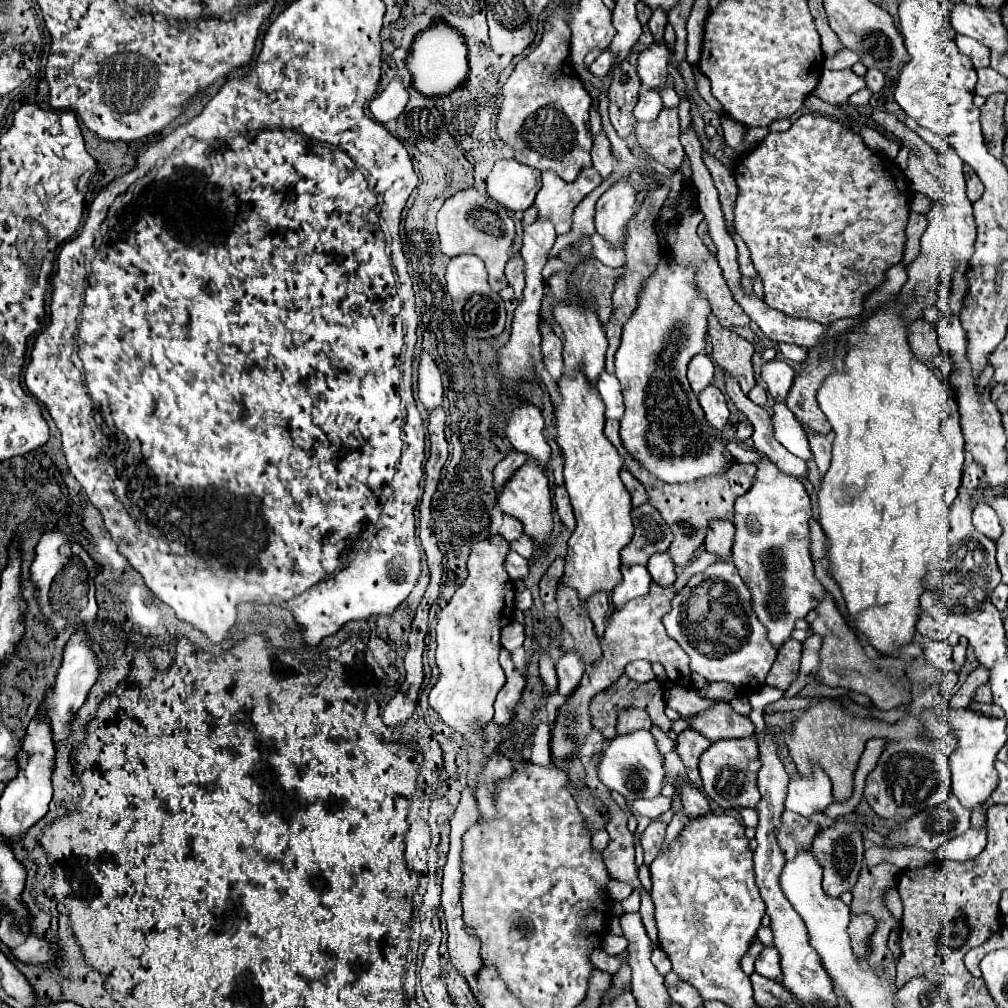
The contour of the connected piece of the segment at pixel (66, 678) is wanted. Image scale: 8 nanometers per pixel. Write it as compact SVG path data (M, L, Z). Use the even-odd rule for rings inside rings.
M79 629L67 643L65 647L65 657L63 657L63 665L57 671L57 679L55 685L51 687L51 691L45 695L43 703L41 703L41 715L47 721L47 725L51 727L51 739L53 745L59 745L61 741L65 741L71 735L71 721L75 721L79 707L85 703L89 689L93 687L93 683L97 681L101 671L101 665L95 657L95 653L89 649L87 645L87 635L85 629Z

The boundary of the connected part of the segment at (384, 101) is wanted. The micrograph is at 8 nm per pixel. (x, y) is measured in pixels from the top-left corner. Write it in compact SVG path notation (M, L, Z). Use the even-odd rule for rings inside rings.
M395 77L387 83L387 87L375 99L371 99L369 109L379 123L387 123L387 121L393 121L401 115L403 107L407 105L407 99L409 99L409 95L407 95L405 87Z

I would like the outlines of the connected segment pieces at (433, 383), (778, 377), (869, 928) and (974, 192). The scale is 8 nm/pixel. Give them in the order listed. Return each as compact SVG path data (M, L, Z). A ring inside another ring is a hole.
M429 353L421 355L421 363L419 363L419 393L417 393L417 397L425 405L427 413L431 413L433 409L441 407L441 403L443 403L441 373L439 373L439 369L437 369L437 365L431 359Z
M773 359L773 361L769 361L769 363L763 365L761 377L767 383L769 395L775 401L785 401L785 397L787 397L787 393L791 389L791 383L795 379L795 371L785 361Z
M851 913L851 921L847 927L847 933L851 937L851 947L857 959L865 959L867 951L869 951L869 937L875 931L875 919L867 913L863 915L855 915Z
M963 165L963 175L965 175L965 183L967 183L967 197L971 201L977 201L985 191L981 179L975 175L975 171L969 165Z

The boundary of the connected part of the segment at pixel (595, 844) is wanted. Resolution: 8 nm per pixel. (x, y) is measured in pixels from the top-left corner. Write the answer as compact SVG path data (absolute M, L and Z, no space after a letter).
M597 831L597 833L593 835L593 839L591 839L591 847L593 847L593 851L603 853L607 845L609 845L609 835L607 835L607 831Z

